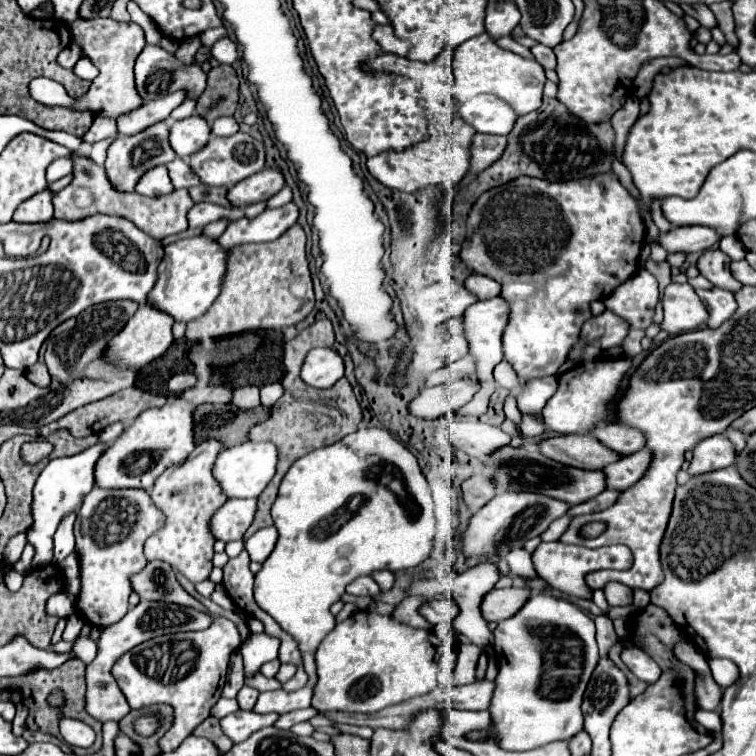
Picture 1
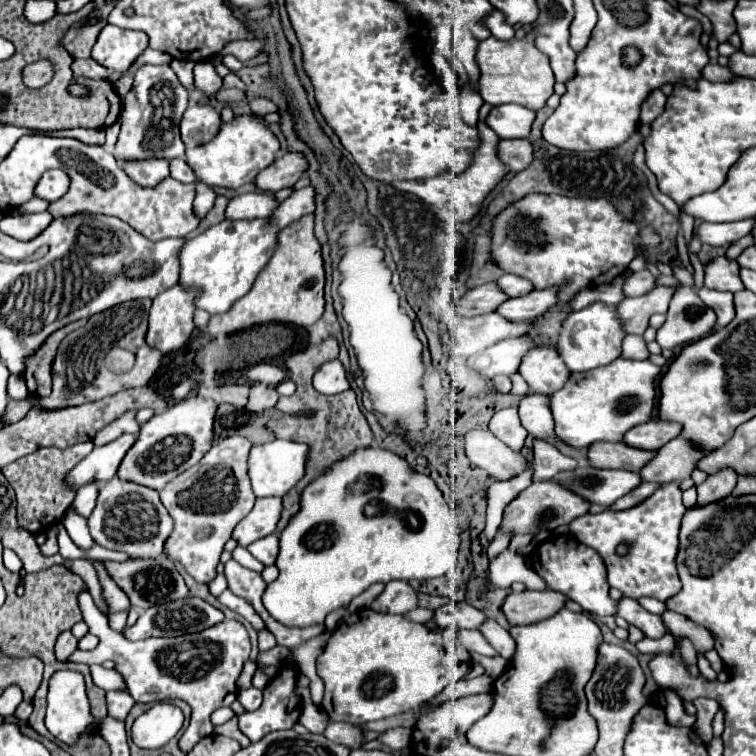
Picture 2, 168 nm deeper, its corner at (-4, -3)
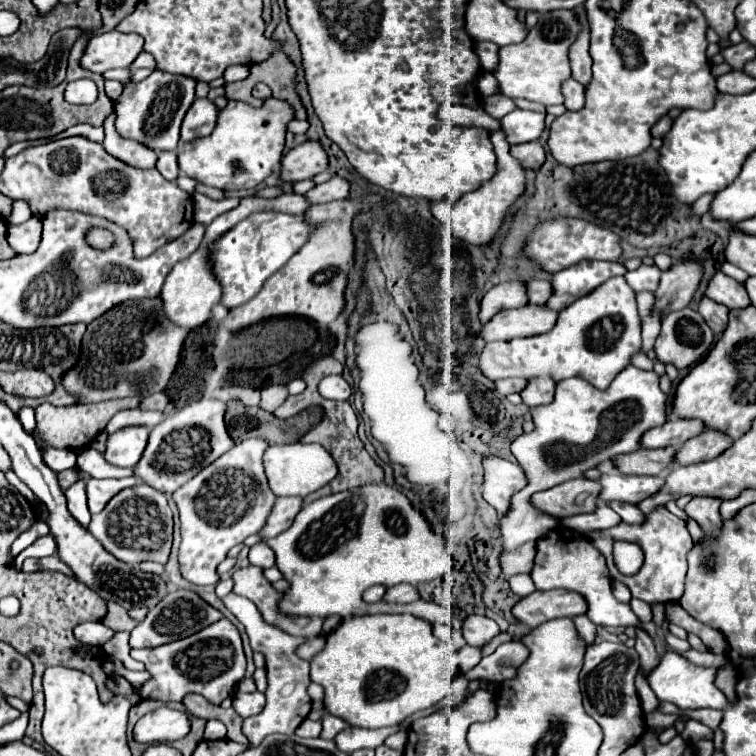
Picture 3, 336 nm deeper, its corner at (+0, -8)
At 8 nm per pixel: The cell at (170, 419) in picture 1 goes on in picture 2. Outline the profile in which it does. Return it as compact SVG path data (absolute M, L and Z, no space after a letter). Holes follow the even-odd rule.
M188 397L174 407L166 409L164 413L156 413L150 421L140 427L134 447L126 453L118 467L118 479L126 479L138 485L146 485L150 489L164 489L168 481L176 475L186 471L188 467L196 465L204 453L212 445L212 427L214 427L214 413L216 403L212 399Z

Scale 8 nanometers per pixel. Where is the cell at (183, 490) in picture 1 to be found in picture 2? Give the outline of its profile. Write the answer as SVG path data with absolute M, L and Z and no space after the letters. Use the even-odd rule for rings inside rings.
M242 437L224 439L204 455L204 463L188 479L174 479L162 491L162 505L174 519L174 531L164 543L164 553L182 563L186 573L198 583L210 583L216 577L216 565L224 543L230 539L238 519L246 517L256 501L246 473L246 459L252 443Z

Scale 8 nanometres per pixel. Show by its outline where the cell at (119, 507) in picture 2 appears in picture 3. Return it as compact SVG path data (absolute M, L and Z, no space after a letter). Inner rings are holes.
M138 484L134 488L118 492L100 514L94 514L88 530L102 542L102 546L110 554L114 554L122 562L136 564L152 560L158 564L166 564L172 548L174 518L164 492L158 492L148 484Z

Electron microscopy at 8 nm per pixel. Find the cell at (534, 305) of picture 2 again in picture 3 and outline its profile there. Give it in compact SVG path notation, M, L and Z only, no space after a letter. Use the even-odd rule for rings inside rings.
M584 260L582 264L574 268L564 268L558 272L552 280L554 284L554 294L548 300L548 308L560 312L566 308L570 302L590 294L594 288L604 284L608 278L624 274L626 268L622 262L598 262L598 260Z

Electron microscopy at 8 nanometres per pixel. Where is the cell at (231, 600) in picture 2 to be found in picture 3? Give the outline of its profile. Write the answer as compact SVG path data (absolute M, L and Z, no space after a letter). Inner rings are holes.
M224 596L222 602L244 624L246 634L250 638L252 650L262 652L264 658L266 658L266 674L268 674L266 706L264 706L264 710L260 714L250 716L250 718L244 720L244 736L248 738L248 742L252 746L258 746L268 734L276 734L276 732L294 734L294 730L302 724L302 720L312 710L312 700L308 696L310 664L296 654L298 646L302 646L310 638L290 636L290 634L282 632L278 626L266 624L266 620L262 620L262 614L258 612L258 608L250 600L246 600L242 596Z

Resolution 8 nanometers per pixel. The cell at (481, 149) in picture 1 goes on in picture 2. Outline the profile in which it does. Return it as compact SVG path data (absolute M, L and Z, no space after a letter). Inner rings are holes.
M502 139L498 143L498 157L510 173L522 171L532 161L532 145L528 139Z

